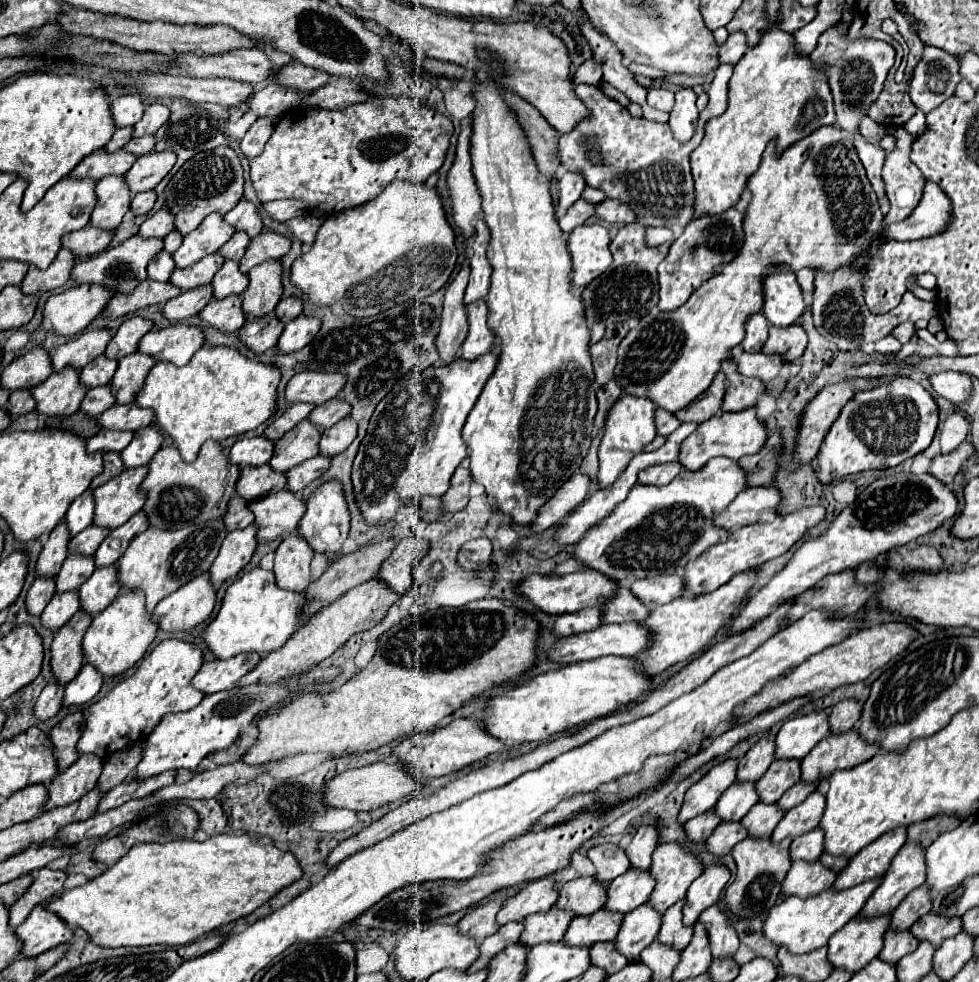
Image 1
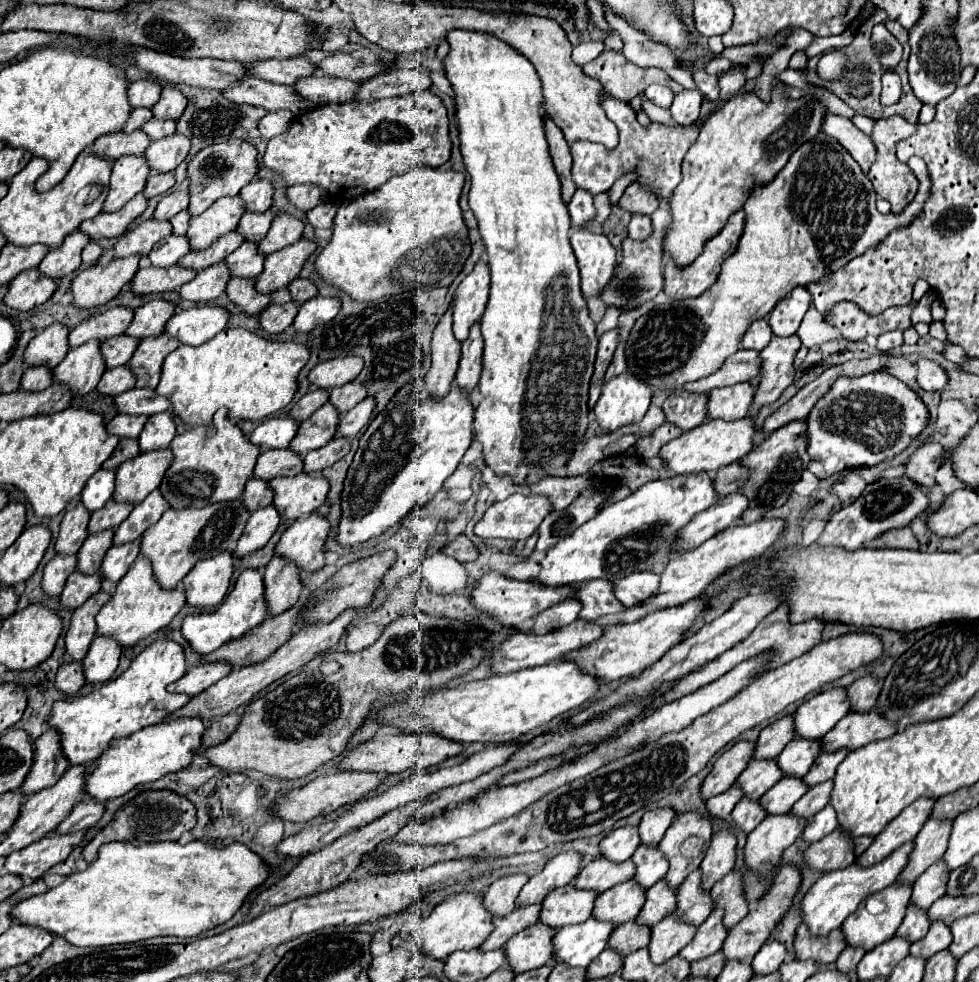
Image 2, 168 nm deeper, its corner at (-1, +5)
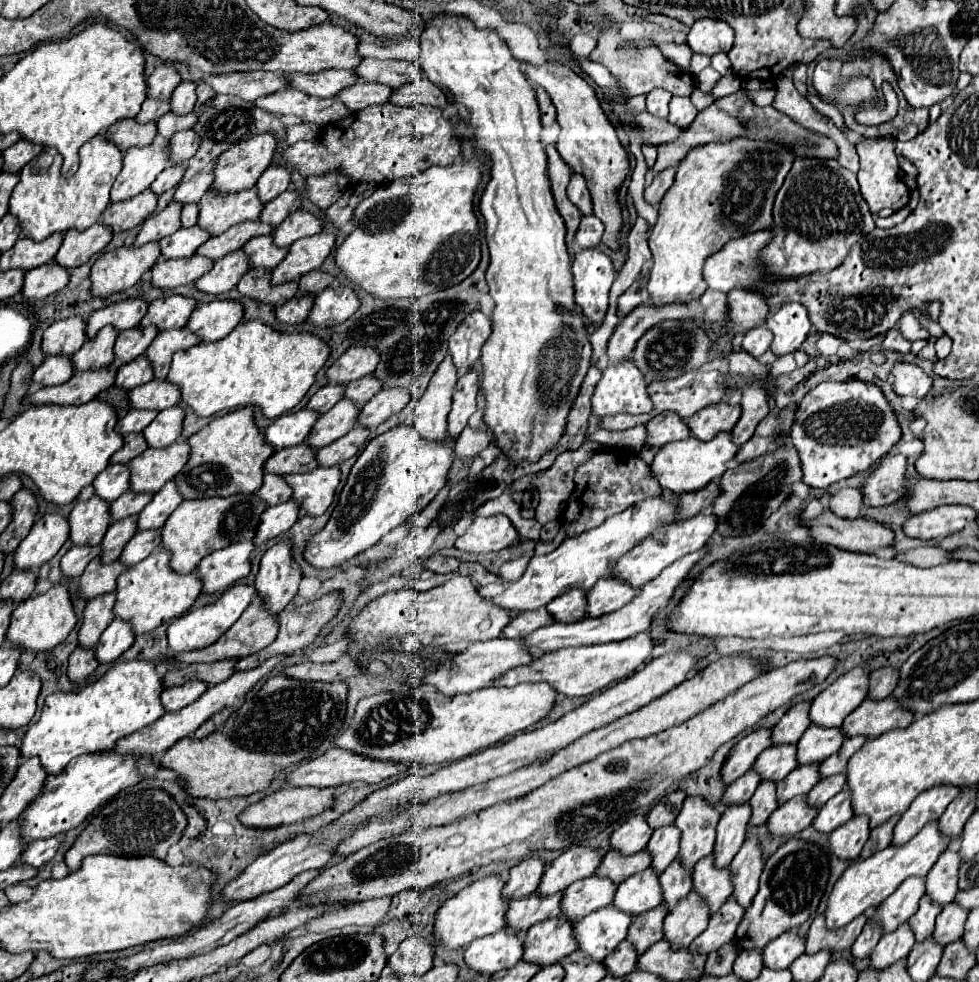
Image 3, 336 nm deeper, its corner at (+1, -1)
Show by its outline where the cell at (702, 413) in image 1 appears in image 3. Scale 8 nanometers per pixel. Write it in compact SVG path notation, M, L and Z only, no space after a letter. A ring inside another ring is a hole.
M668 410L658 414L656 418L652 418L646 424L646 428L650 432L648 446L664 446L668 442L690 438L690 428L684 422L684 418L680 418L674 412L668 412Z

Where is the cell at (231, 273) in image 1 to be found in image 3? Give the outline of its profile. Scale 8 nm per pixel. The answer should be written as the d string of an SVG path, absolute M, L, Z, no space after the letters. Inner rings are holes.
M256 236L252 240L248 240L242 250L246 250L244 254L248 256L248 264L250 268L266 268L272 270L274 266L278 266L278 262L286 256L286 248L278 248L272 244L270 236Z

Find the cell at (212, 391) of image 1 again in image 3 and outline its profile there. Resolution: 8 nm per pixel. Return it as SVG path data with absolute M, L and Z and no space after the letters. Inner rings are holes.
M240 322L226 338L212 344L196 344L188 350L176 352L170 364L166 382L180 386L182 402L194 410L196 416L214 416L222 410L258 406L266 418L278 418L290 408L294 408L308 388L314 384L314 374L328 360L330 348L326 342L312 334L282 334L262 322Z

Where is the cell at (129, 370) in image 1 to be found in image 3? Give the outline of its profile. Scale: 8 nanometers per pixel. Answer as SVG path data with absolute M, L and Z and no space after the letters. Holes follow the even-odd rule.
M184 328L166 330L166 334L158 334L146 350L146 358L152 364L154 378L164 380L166 374L168 374L168 368L170 368L172 354L178 352L178 350L186 350L194 344L198 344L198 338L194 334L190 334L188 330L184 330Z

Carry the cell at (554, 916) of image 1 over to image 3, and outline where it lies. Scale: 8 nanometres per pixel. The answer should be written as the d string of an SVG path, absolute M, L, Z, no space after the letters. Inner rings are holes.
M588 876L584 880L570 884L562 892L560 912L566 920L572 920L572 922L582 920L594 910L608 906L614 898L614 892L616 892L616 884L612 884L610 880Z

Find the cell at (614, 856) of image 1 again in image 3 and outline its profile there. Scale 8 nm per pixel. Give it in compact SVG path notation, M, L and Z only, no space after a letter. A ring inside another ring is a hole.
M632 816L618 830L612 832L610 848L622 852L624 856L630 856L646 846L646 842L650 840L650 834L652 830L646 826L646 818Z

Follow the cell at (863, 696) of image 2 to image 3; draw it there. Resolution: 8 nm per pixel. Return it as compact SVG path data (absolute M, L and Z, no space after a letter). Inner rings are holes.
M880 668L870 674L870 686L868 686L868 698L870 700L884 700L892 694L894 682L898 680L898 670L892 668Z

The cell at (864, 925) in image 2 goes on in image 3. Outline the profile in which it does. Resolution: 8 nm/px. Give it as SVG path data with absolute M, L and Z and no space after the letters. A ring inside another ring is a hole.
M924 878L904 880L896 892L892 892L884 902L880 902L868 916L868 922L878 924L884 934L894 932L900 924L918 910L918 900L924 896Z

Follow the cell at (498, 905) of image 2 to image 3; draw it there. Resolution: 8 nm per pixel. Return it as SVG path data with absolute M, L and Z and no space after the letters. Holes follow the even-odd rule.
M538 858L522 860L518 866L510 868L508 880L502 888L502 898L510 902L510 900L520 900L534 894L544 868L546 866Z

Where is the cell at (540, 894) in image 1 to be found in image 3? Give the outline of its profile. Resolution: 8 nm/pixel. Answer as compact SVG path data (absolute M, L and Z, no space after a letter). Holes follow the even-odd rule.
M584 846L568 848L552 864L546 866L536 894L550 896L550 894L562 892L572 882L592 876L596 872L600 860L602 858L598 856L598 850L594 850L594 848L584 848Z

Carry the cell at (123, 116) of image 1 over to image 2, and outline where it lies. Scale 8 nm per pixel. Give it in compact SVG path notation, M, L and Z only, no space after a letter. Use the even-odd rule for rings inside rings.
M142 78L130 84L128 88L128 98L132 108L150 108L160 100L162 84L154 78Z

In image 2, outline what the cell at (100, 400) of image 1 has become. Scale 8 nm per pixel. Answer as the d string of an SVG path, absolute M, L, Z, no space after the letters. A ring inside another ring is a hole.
M124 364L124 366L116 366L110 368L102 374L100 384L98 384L98 392L102 394L110 394L110 396L118 396L130 388L134 388L136 380L132 376L132 370Z

